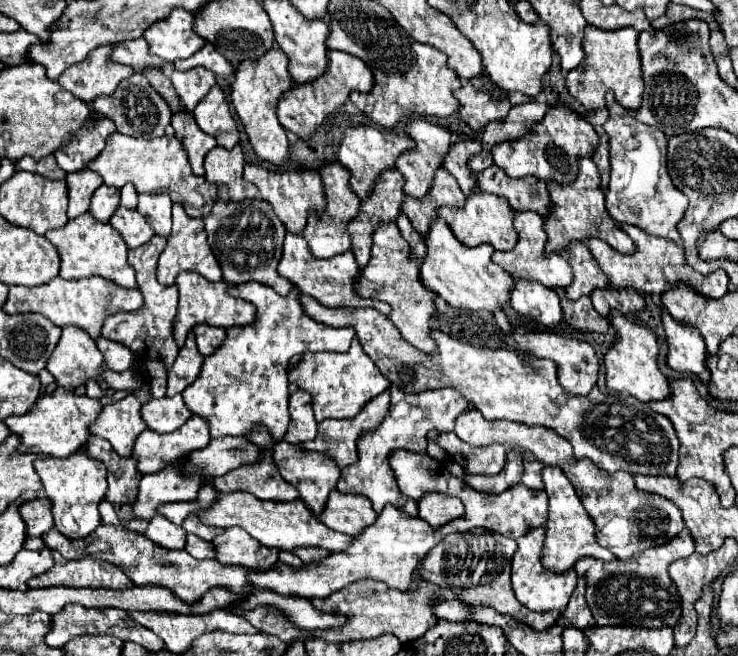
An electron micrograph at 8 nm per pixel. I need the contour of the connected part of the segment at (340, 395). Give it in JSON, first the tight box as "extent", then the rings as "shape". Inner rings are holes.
{"extent":[288,338,390,422],"shape":[[[358,338],[352,340],[350,350],[344,354],[304,354],[302,360],[290,368],[288,380],[298,384],[300,390],[306,390],[312,396],[316,422],[322,422],[326,418],[354,418],[372,398],[376,398],[390,386],[390,382],[378,372],[374,362],[366,356]]]}

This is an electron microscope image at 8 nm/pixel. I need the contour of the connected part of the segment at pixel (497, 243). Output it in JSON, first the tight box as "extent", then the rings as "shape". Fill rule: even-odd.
{"extent":[438,192,518,252],"shape":[[[478,192],[470,198],[466,198],[466,206],[462,210],[458,208],[440,208],[438,212],[440,218],[446,220],[454,236],[464,244],[464,246],[480,246],[480,244],[492,244],[500,252],[508,252],[516,246],[518,242],[518,232],[514,228],[514,210],[506,200],[494,194],[484,194]]]}

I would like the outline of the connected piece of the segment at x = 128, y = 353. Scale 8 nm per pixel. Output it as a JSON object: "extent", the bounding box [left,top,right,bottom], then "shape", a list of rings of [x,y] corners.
{"extent":[96,338,136,372],"shape":[[[100,338],[96,344],[98,344],[100,352],[104,354],[106,366],[110,366],[116,372],[128,370],[134,364],[134,360],[136,360],[136,354],[128,346],[122,346],[120,342],[112,342],[112,340]]]}

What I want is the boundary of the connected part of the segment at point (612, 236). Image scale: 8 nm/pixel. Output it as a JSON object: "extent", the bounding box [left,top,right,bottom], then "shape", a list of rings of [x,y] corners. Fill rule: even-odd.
{"extent":[544,160,636,256],"shape":[[[580,160],[580,174],[578,174],[578,180],[574,180],[574,184],[566,184],[566,186],[548,184],[548,190],[552,198],[552,216],[546,218],[544,222],[544,230],[548,234],[546,254],[562,252],[568,248],[570,242],[574,240],[584,242],[586,238],[600,238],[620,254],[626,254],[626,256],[634,254],[636,250],[634,242],[606,212],[606,198],[600,186],[600,172],[592,160]]]}

